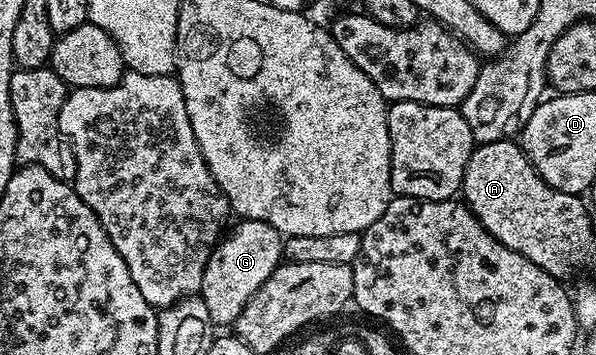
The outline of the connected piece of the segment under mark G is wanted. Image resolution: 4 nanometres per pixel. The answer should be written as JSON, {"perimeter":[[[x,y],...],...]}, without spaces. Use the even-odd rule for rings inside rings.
{"perimeter":[[[241,219],[239,223],[232,233],[229,231],[216,245],[202,274],[198,296],[206,302],[206,310],[210,310],[210,318],[216,326],[235,325],[246,302],[254,298],[256,291],[272,277],[274,270],[284,260],[285,237],[277,228],[257,220]]]}

